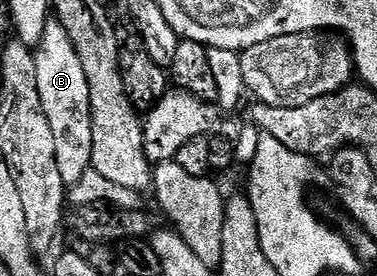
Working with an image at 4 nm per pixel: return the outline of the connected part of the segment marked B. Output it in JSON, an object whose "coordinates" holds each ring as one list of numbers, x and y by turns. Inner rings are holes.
{"coordinates":[[56,18,47,19,41,40,34,50,34,61,41,108,55,139,56,164,63,184,71,186,80,180,91,165,89,86,75,46]]}

